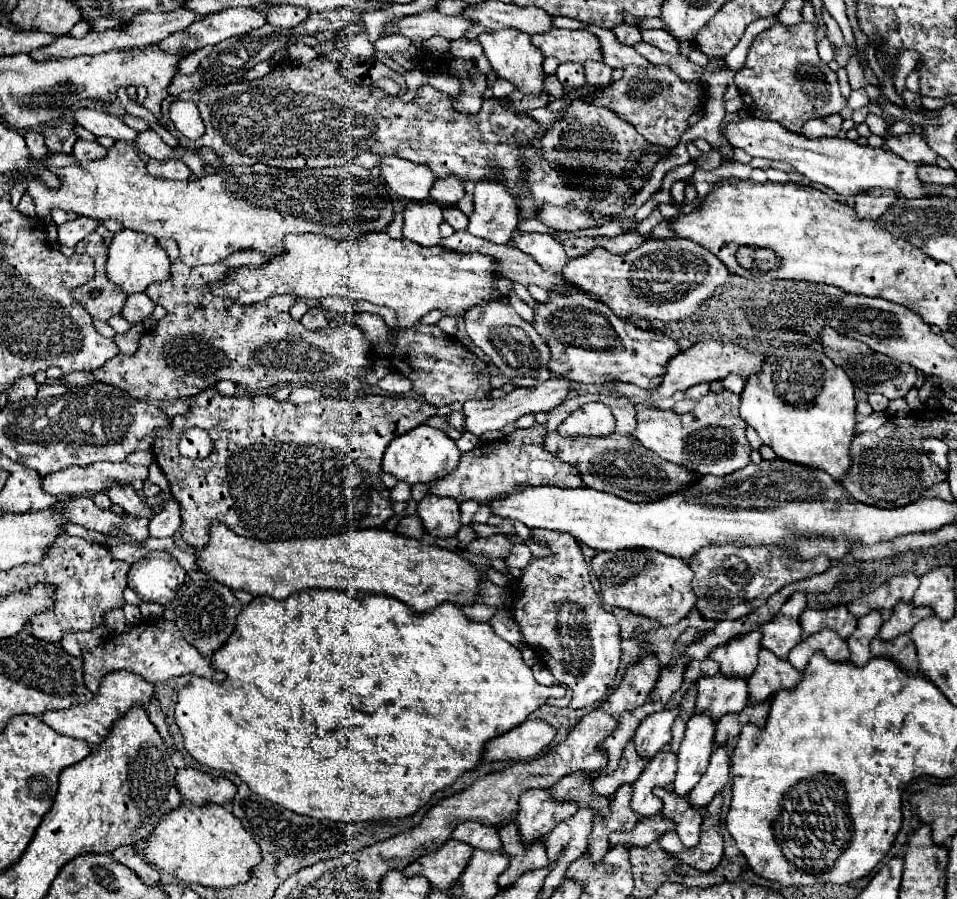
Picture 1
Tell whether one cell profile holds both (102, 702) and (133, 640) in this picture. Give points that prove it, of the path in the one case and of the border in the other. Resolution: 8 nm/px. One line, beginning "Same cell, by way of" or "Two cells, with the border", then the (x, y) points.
Two cells, with the border (94, 693), (99, 689), (103, 676), (115, 670), (129, 670), (129, 672), (141, 676), (143, 680), (148, 680), (154, 685)

